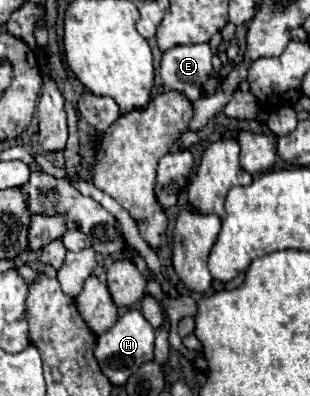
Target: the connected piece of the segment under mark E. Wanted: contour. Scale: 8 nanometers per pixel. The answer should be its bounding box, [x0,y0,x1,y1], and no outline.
[161,44,213,102]

